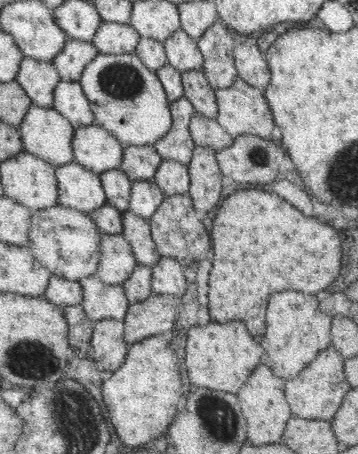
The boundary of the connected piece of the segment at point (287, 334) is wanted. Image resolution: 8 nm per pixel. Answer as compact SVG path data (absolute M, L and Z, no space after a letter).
M298 291L272 295L265 315L266 332L260 343L266 353L261 357L262 363L267 364L276 376L285 380L296 377L314 357L318 357L320 351L331 347L331 320L332 317L318 309L318 301L314 299L314 295Z

